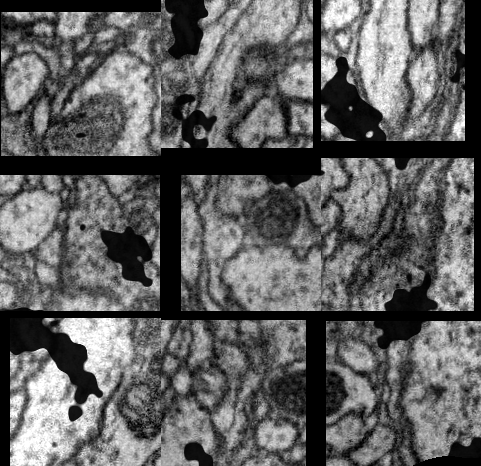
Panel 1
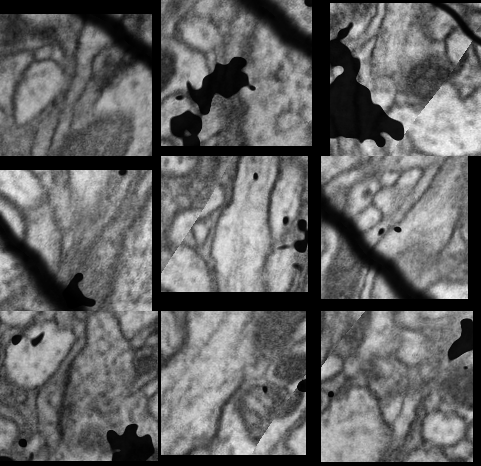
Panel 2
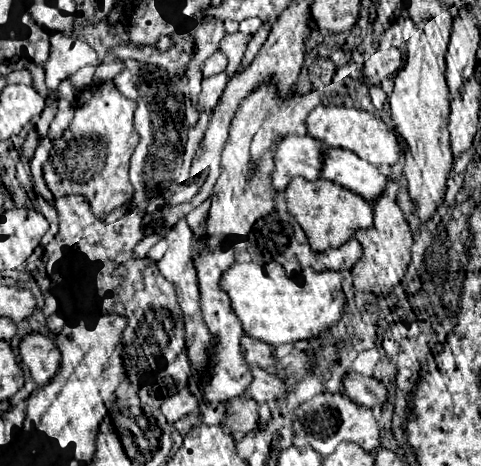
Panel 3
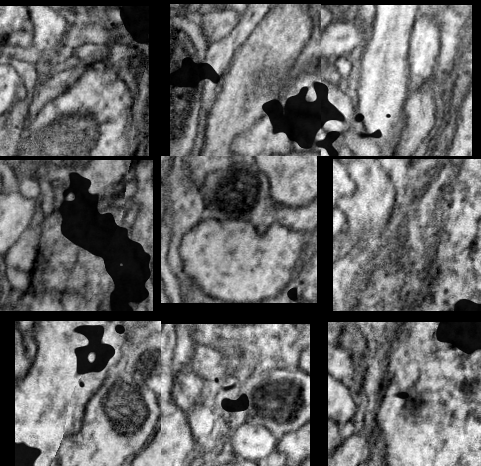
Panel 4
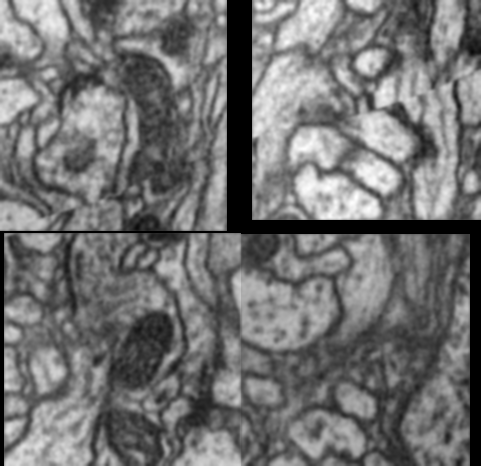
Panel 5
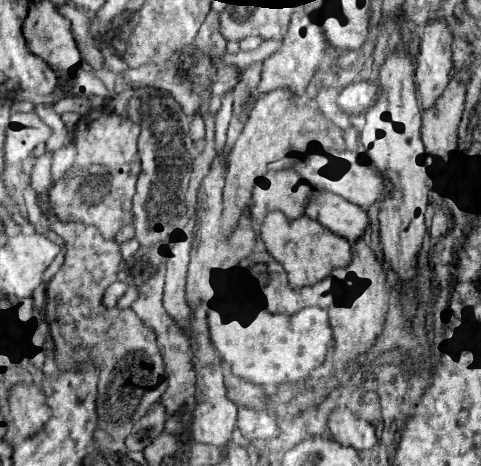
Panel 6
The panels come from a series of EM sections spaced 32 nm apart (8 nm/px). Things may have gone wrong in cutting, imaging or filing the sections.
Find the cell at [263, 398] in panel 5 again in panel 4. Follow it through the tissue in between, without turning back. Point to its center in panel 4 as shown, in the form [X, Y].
[207, 364]

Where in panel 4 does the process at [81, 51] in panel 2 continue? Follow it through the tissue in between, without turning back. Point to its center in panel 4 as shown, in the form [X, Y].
[48, 26]

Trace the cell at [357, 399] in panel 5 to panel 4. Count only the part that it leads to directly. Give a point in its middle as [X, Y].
[335, 360]

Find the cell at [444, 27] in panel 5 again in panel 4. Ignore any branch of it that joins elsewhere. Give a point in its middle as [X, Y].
[423, 50]

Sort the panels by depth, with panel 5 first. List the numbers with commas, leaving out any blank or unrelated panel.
5, 6, 3, 2, 1, 4

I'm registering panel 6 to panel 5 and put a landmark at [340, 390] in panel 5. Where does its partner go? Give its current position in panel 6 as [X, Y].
[338, 422]

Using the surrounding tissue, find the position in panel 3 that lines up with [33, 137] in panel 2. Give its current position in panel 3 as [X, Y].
[15, 152]

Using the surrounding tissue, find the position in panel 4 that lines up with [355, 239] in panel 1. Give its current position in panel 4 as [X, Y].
[358, 248]

